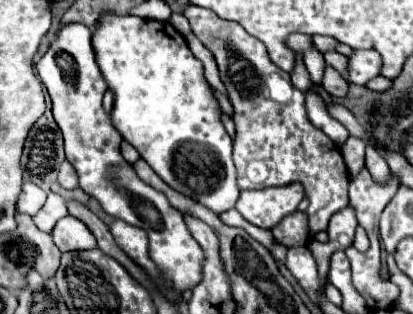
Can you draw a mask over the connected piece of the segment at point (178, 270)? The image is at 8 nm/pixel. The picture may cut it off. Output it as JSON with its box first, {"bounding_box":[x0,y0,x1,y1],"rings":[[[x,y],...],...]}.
{"bounding_box":[37,23,205,291],"rings":[[[81,23],[63,25],[57,31],[47,53],[37,63],[37,75],[51,95],[53,117],[65,139],[65,155],[71,163],[75,163],[75,169],[79,171],[79,187],[91,197],[95,197],[109,215],[121,215],[127,223],[139,225],[147,231],[149,257],[157,265],[159,273],[167,281],[171,281],[177,291],[197,287],[203,279],[205,251],[187,231],[181,213],[167,201],[161,191],[143,183],[133,171],[123,171],[119,183],[107,183],[107,179],[103,179],[107,163],[123,163],[123,167],[129,167],[129,163],[121,157],[119,151],[121,135],[101,107],[107,83],[95,63],[91,47],[91,29]]]}

